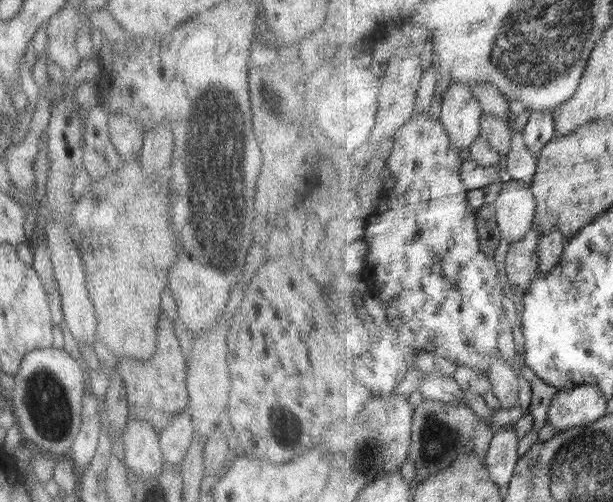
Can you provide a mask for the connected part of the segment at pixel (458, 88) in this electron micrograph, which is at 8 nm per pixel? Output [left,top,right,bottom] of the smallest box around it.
[439,82,484,149]

